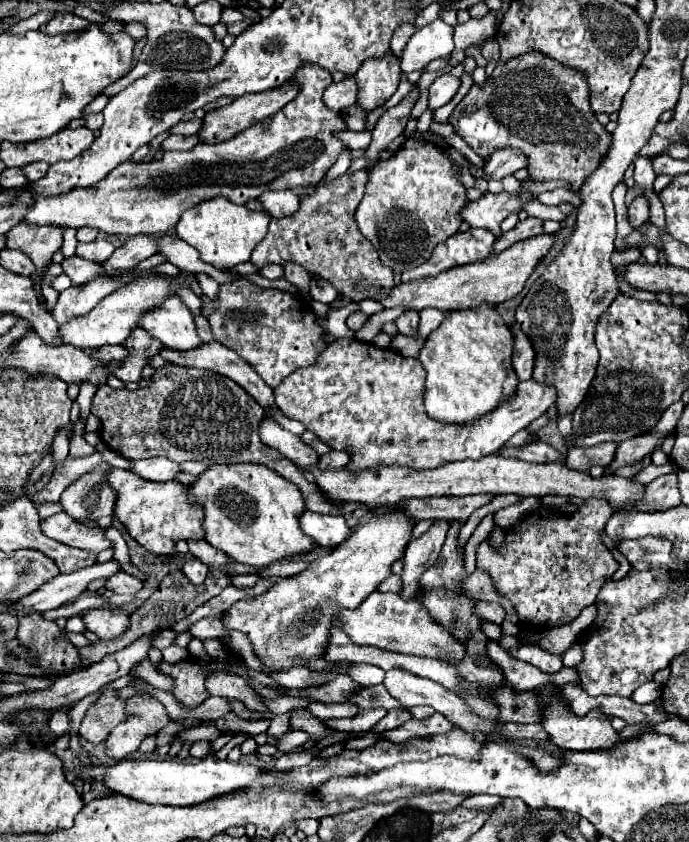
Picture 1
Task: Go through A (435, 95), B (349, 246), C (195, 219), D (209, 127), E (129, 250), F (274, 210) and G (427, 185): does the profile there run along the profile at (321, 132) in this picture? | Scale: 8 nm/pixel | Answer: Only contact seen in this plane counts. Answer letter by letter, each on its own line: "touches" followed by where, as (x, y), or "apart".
A: apart
B: touches (314, 188)
C: touches (208, 200)
D: touches (259, 121)
E: touches (142, 233)
F: touches (278, 190)
G: apart

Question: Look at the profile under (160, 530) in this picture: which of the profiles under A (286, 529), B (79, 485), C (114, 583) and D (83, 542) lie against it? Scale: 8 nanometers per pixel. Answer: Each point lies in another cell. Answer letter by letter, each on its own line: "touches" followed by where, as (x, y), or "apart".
A: touches (201, 506)
B: touches (112, 489)
C: apart
D: apart

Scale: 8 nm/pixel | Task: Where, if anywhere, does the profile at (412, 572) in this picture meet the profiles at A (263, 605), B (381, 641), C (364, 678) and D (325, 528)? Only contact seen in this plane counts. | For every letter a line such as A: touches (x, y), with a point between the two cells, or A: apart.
A: touches (404, 549)
B: touches (406, 598)
C: apart
D: apart

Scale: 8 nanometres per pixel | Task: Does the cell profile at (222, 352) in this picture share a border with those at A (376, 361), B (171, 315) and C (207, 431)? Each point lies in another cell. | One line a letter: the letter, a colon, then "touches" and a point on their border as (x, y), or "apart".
A: touches (274, 399)
B: touches (183, 350)
C: touches (227, 378)

